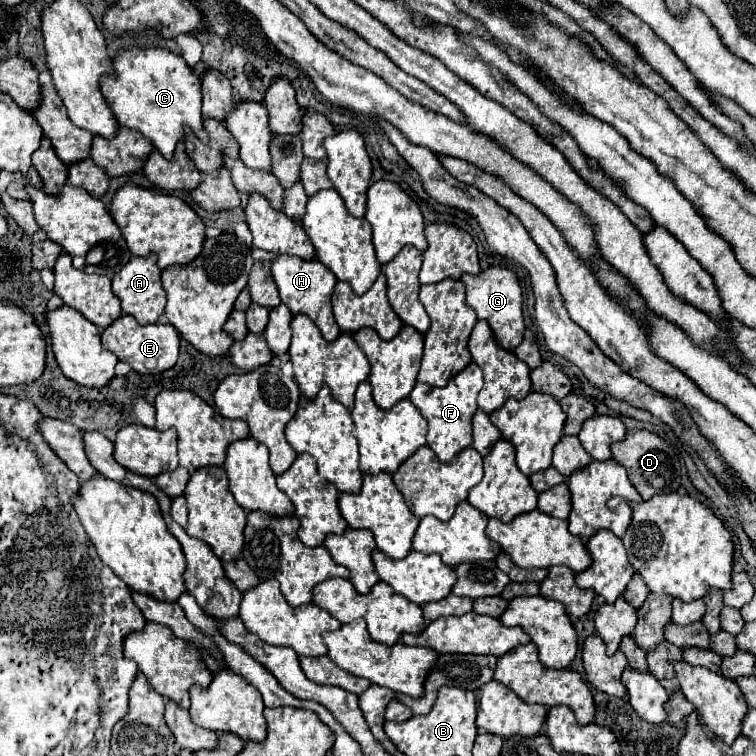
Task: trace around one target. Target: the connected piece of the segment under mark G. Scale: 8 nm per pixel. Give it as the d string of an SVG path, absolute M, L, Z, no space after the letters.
M493 265L477 275L463 275L461 277L469 299L467 303L475 309L477 317L479 319L485 319L489 323L489 327L493 329L495 333L495 339L501 347L513 351L521 339L523 339L523 331L525 331L525 323L523 323L523 313L521 313L521 307L523 307L523 295L521 295L521 285L519 285L519 279L513 271L505 269L505 267L499 267L499 265Z

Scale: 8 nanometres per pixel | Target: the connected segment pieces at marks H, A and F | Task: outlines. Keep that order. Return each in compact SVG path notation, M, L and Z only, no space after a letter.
M277 255L271 261L271 273L275 277L275 283L281 293L281 301L291 309L291 313L305 313L321 331L321 335L327 341L333 341L341 329L337 327L333 313L331 313L331 293L337 283L337 277L317 259L305 261L301 257L291 257L291 255Z
M149 253L147 257L131 257L129 263L113 277L113 293L119 297L123 313L133 315L139 325L155 323L165 309L165 289L161 287L161 269L157 267L157 255Z
M469 363L461 373L457 373L445 387L431 387L425 383L417 383L409 395L413 405L423 411L423 417L429 423L427 445L435 451L441 463L449 463L453 455L471 445L471 417L477 411L477 395L483 387L481 369L475 363Z

